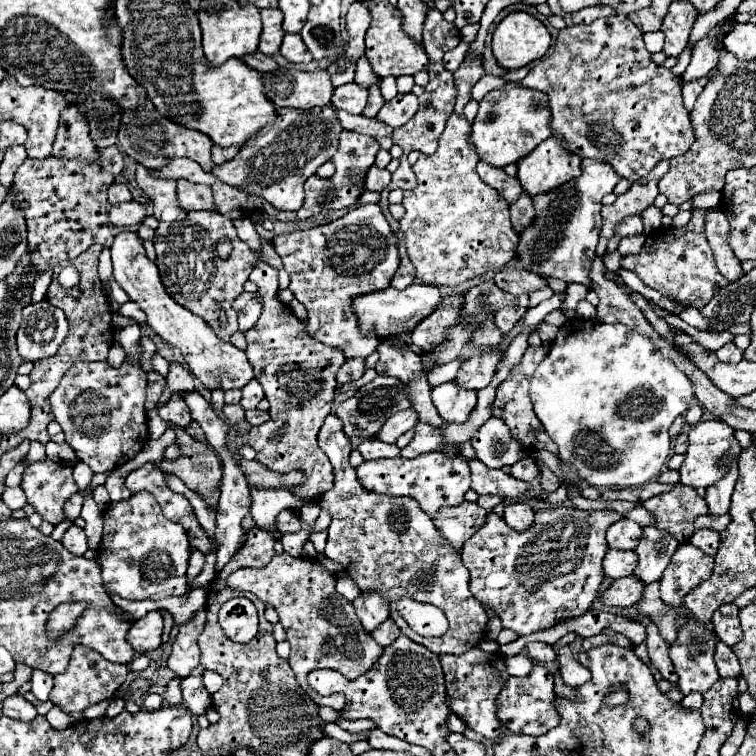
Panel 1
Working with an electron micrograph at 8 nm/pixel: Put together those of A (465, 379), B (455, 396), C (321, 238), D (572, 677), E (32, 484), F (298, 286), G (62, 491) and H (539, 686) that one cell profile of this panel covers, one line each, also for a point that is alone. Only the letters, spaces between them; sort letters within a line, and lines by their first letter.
A
B
C F
D
E G
H

